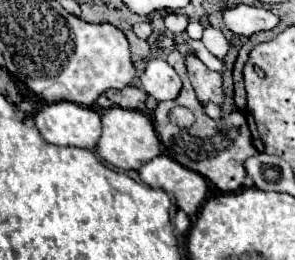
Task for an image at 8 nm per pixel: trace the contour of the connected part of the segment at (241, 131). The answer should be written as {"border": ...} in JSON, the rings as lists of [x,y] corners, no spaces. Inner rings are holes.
{"border":[[[173,50],[169,56],[167,56],[167,62],[177,70],[177,74],[181,76],[183,80],[183,90],[179,92],[179,96],[171,102],[159,102],[155,112],[153,112],[153,126],[155,126],[155,132],[159,136],[159,140],[163,142],[165,146],[165,152],[169,158],[177,160],[179,164],[183,164],[185,168],[191,168],[195,172],[199,172],[201,176],[209,178],[219,190],[223,192],[235,192],[237,188],[243,186],[243,178],[245,178],[245,168],[243,168],[243,162],[245,158],[257,154],[255,146],[253,146],[253,140],[249,136],[249,126],[247,126],[247,120],[241,112],[235,112],[235,114],[229,114],[227,118],[221,118],[219,122],[211,120],[205,110],[203,110],[203,104],[197,100],[195,92],[193,92],[193,86],[187,78],[187,66],[185,66],[185,58],[187,54],[181,54],[179,50]],[[173,106],[187,106],[193,110],[195,114],[195,124],[191,128],[177,128],[173,126],[169,120],[167,120],[167,112],[173,108]]]}

